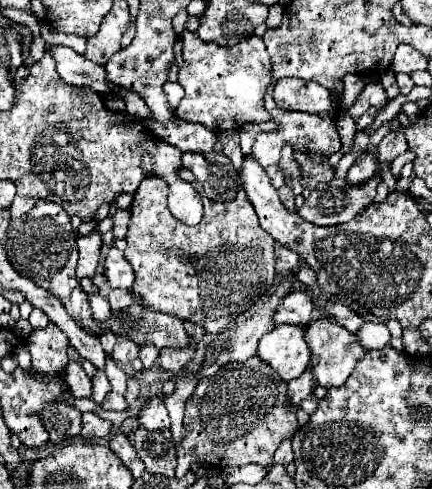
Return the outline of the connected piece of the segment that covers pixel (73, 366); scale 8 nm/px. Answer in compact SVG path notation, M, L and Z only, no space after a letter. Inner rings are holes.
M69 361L67 365L67 385L75 399L91 399L93 397L93 383L83 371L83 367L75 361Z

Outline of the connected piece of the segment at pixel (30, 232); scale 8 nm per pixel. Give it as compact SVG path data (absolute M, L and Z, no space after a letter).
M37 201L37 205L19 219L11 219L7 231L7 257L9 263L15 267L17 273L29 277L35 285L53 293L65 305L67 313L89 333L99 335L99 323L91 317L87 293L81 289L79 281L75 279L77 267L77 245L75 245L75 231L69 223L69 215L61 205L51 201Z

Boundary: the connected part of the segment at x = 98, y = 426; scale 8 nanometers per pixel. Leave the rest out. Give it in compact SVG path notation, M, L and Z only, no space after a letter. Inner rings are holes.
M83 413L83 429L81 435L85 439L101 439L111 431L111 421L101 419L97 413Z

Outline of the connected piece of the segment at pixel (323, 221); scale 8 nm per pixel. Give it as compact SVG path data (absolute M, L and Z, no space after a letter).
M371 177L361 187L351 187L345 179L333 179L325 183L325 189L313 189L297 213L305 221L321 227L351 221L373 203L377 185L377 177Z

